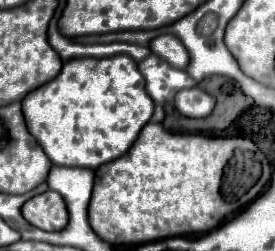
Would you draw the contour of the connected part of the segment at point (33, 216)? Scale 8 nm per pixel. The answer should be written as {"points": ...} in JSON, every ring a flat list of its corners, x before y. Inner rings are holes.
{"points":[[54,190,30,198,22,206,22,216,40,230,62,230,68,224,68,212,62,196]]}

